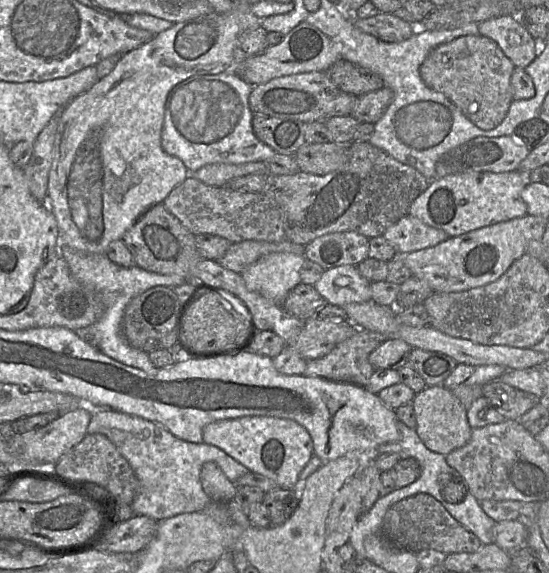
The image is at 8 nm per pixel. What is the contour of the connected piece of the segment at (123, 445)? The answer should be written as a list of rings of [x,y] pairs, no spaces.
[[[92,409],[87,433],[106,436],[127,460],[137,477],[132,510],[137,516],[147,516],[156,522],[182,513],[202,511],[212,502],[200,481],[200,471],[204,463],[215,462],[233,483],[250,472],[216,446],[205,442],[186,442],[158,423],[111,409]]]

